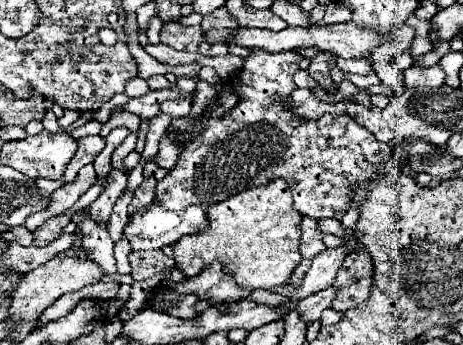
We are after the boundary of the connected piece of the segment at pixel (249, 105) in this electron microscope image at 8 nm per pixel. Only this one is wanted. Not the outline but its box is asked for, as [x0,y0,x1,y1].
[124,50,392,250]

